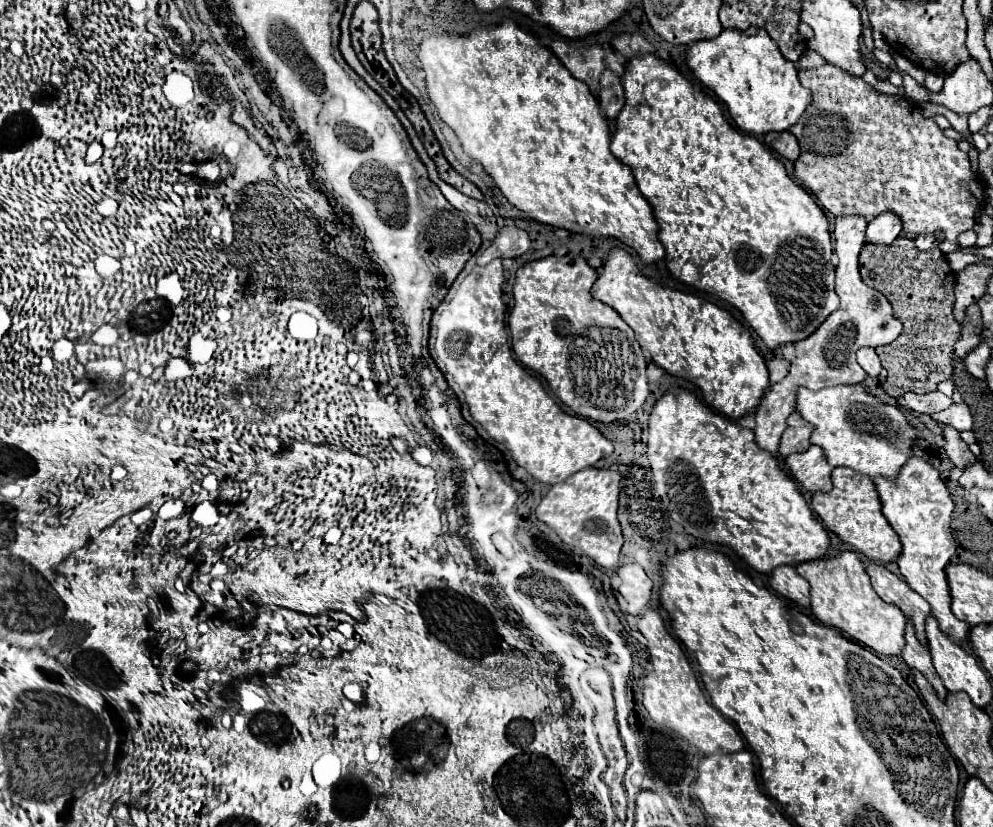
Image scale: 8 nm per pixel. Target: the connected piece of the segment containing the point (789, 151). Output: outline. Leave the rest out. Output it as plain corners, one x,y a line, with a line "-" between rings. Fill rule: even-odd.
783,131
783,133
767,133
765,135
765,145
771,147
773,151
777,151
779,155
783,155
789,161
797,161
797,157
801,153
797,139
789,131

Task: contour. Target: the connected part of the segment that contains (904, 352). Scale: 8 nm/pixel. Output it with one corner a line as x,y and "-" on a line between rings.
905,231
891,245
865,243
859,253
861,279
871,289
877,289
887,297
893,307
893,317
903,323
903,331
893,343
875,349
881,365
889,373
883,389
891,397
903,397
907,391
929,393
935,391
941,381
951,379
951,355
957,339
961,337
961,327
953,319
953,269
949,267
947,257
937,247
929,251
919,251
915,247
915,237
917,235

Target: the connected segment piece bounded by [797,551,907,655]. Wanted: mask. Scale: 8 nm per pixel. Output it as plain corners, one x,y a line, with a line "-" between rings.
843,551
837,557
817,559
817,563
801,563
797,565
797,573
811,585
811,613
819,623
847,633
853,641
881,655
901,655
907,621
897,607
889,607
875,595
857,553

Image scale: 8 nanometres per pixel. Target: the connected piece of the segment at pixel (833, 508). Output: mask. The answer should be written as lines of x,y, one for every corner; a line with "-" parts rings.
847,467
833,469
831,479
835,489
831,493
815,493
811,501
813,511
821,517
825,527
867,559
879,563
893,561
901,553
901,541
881,513
881,501
875,483
869,477
859,475
857,471
851,471

